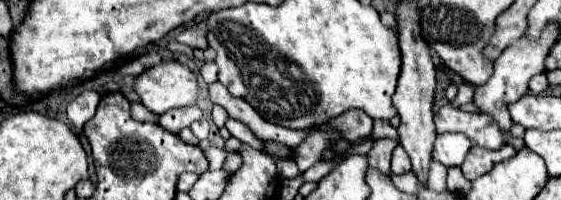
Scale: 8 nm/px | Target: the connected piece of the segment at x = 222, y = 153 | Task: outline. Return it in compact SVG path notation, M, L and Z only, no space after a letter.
M210 147L205 152L209 162L209 171L222 168L224 161L229 153L225 148Z

